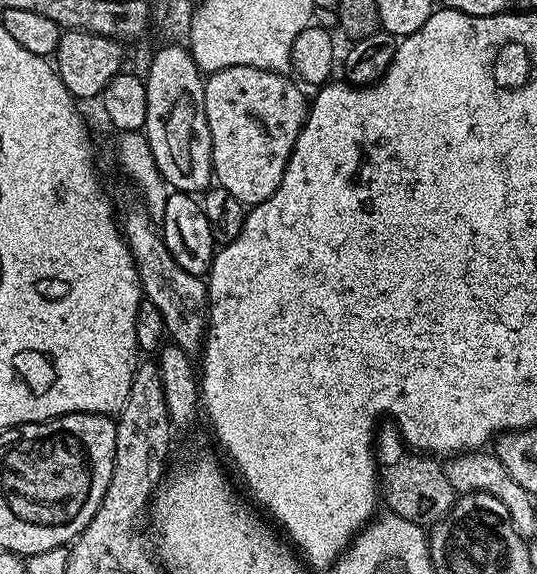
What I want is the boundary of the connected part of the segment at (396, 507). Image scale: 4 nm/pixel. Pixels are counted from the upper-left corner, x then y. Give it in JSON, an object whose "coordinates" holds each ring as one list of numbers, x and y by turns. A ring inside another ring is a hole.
{"coordinates":[[391,423,384,424,376,432,373,448,381,470,381,497,385,505,387,501,386,508,390,512,424,527,436,525,446,517,455,505,457,494,453,483,445,479,442,464,434,456,416,455,409,451,399,430]]}

